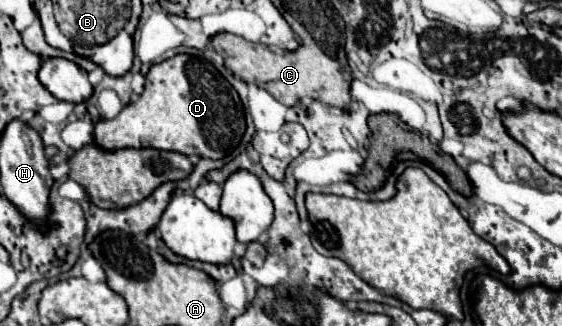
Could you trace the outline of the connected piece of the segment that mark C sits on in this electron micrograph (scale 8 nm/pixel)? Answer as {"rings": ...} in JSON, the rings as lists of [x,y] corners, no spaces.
{"rings":[[[288,20],[288,22],[292,22],[292,30],[300,38],[300,46],[292,52],[274,54],[262,44],[248,42],[240,36],[234,36],[228,32],[216,34],[212,38],[212,44],[218,50],[222,50],[228,60],[232,60],[232,64],[228,64],[228,66],[238,78],[242,78],[248,84],[256,84],[256,86],[268,90],[278,102],[282,102],[286,106],[294,106],[302,98],[318,98],[330,106],[346,108],[350,102],[348,90],[350,90],[350,82],[352,82],[352,72],[350,72],[346,54],[342,52],[342,56],[338,60],[326,56],[322,52],[322,48],[314,42],[310,32],[300,22],[296,22],[296,20]]]}

